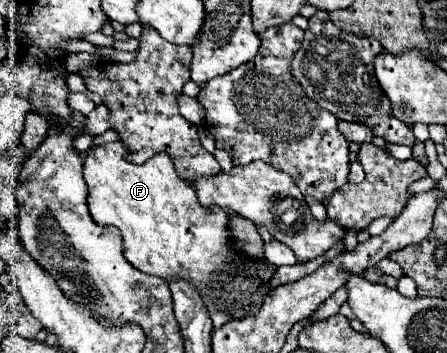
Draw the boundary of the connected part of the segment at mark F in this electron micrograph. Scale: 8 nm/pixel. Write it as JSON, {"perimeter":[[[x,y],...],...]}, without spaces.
{"perimeter":[[[120,142],[104,144],[88,150],[84,162],[84,180],[88,184],[88,210],[96,224],[116,226],[124,238],[124,256],[140,272],[158,276],[166,282],[186,280],[200,290],[204,306],[212,318],[214,328],[224,326],[234,318],[256,314],[266,298],[266,284],[270,284],[276,266],[266,260],[252,260],[244,252],[232,248],[232,236],[228,228],[228,212],[220,208],[204,208],[198,204],[194,188],[176,178],[172,160],[168,154],[158,154],[144,164],[132,164],[124,160],[124,146]]]}

